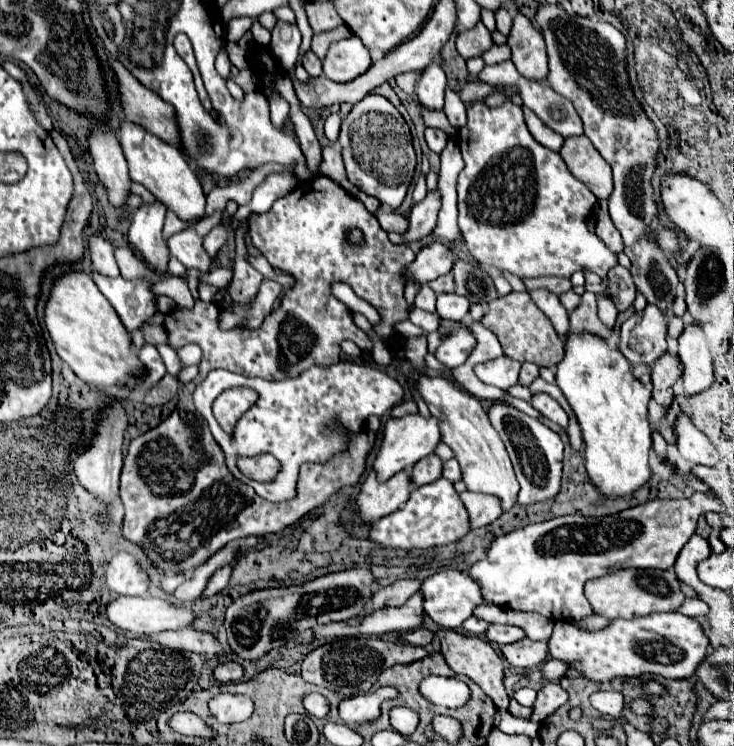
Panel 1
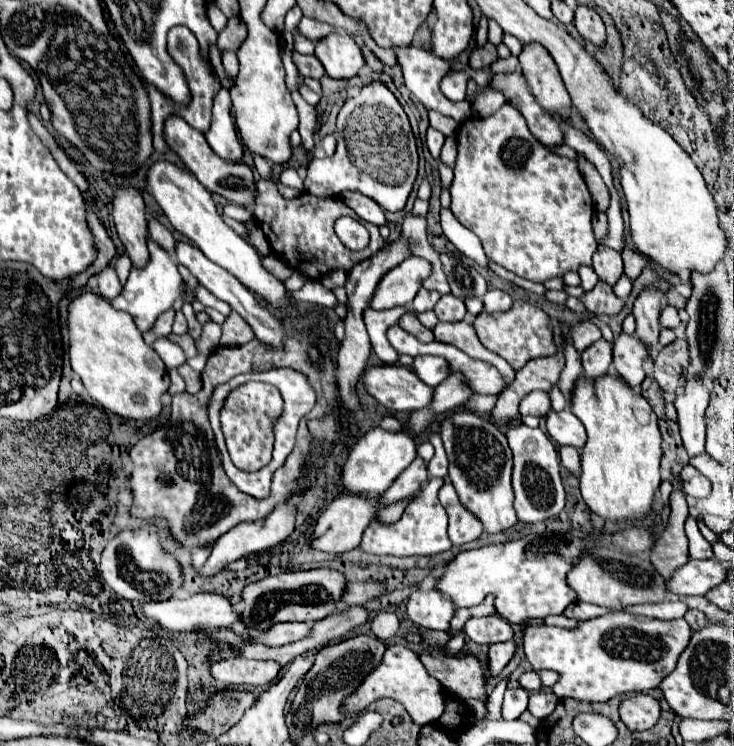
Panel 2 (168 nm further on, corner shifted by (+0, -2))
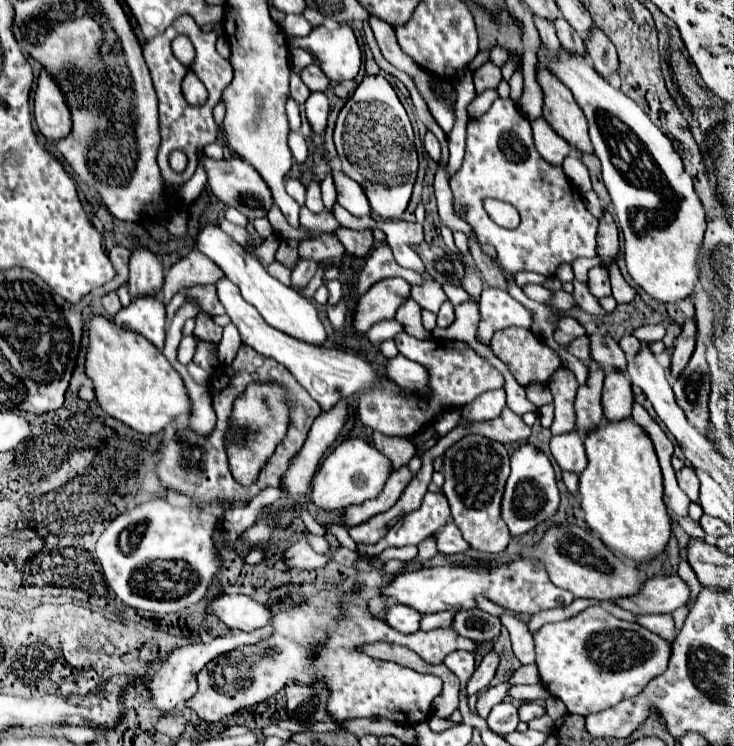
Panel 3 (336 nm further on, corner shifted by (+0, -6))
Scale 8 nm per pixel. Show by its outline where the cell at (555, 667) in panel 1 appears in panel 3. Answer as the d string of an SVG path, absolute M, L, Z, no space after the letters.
M499 683L495 687L489 687L485 693L481 693L479 699L477 699L477 713L479 713L479 717L487 719L489 711L507 697L507 689L509 689L509 685Z

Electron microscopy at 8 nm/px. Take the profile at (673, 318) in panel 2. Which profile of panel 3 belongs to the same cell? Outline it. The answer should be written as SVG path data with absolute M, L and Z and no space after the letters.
M645 325L633 331L633 337L637 337L639 341L647 341L647 343L655 343L661 341L665 335L665 327L663 325Z

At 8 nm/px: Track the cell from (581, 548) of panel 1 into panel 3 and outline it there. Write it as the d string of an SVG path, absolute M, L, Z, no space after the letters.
M515 559L509 565L495 567L491 571L475 571L473 567L433 567L433 569L415 569L397 575L387 587L379 589L379 595L395 599L401 605L413 607L419 613L439 613L439 611L459 611L473 609L475 595L483 595L489 601L515 611L515 613L539 613L559 605L569 605L575 597L573 593L557 591L549 581L543 565L529 559Z

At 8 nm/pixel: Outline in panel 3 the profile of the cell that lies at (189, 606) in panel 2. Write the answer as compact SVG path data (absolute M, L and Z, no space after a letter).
M221 595L211 603L211 611L231 629L255 631L269 623L271 609L247 595Z

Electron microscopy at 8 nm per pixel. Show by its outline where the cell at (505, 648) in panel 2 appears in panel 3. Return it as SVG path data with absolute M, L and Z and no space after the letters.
M495 651L485 655L481 665L475 669L475 673L471 675L471 679L467 683L467 695L475 695L481 689L485 689L489 685L489 681L493 679L495 671L497 671L497 665L499 665L499 657L497 657Z

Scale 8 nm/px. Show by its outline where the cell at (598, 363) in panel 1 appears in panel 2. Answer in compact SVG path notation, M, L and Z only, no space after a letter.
M605 373L595 381L581 375L571 391L569 409L587 431L579 479L589 509L605 519L639 519L649 513L653 493L661 483L661 433L647 399L625 381L619 381L615 373Z

